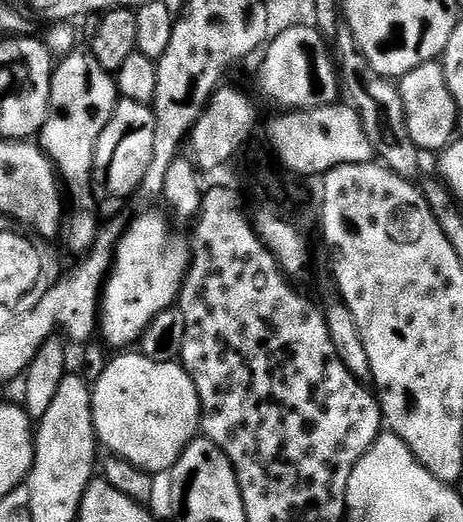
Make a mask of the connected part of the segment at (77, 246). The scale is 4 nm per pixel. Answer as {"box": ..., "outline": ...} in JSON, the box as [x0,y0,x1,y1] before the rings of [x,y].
{"box":[40,51,120,255],"outline":[[[88,51],[66,54],[57,62],[54,78],[50,84],[50,116],[40,134],[40,144],[47,157],[54,163],[65,192],[74,196],[74,214],[64,221],[66,245],[81,255],[89,249],[98,236],[100,220],[94,214],[94,193],[90,181],[94,171],[94,152],[100,139],[100,131],[112,119],[112,111],[120,98],[115,78]]]}

